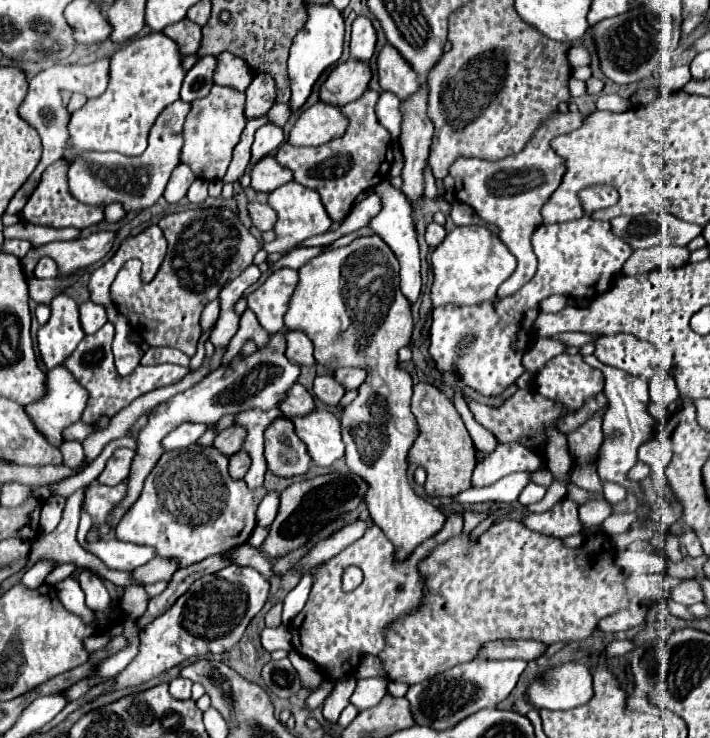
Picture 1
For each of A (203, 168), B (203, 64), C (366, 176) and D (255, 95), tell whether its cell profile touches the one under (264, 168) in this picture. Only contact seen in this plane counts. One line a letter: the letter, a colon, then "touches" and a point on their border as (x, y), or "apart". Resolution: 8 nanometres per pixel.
A: apart
B: apart
C: touches (284, 166)
D: apart

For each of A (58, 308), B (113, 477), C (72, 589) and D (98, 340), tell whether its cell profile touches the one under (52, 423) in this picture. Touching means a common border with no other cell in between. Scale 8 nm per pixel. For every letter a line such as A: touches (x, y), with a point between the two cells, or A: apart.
A: touches (53, 367)
B: apart
C: apart
D: touches (81, 386)

